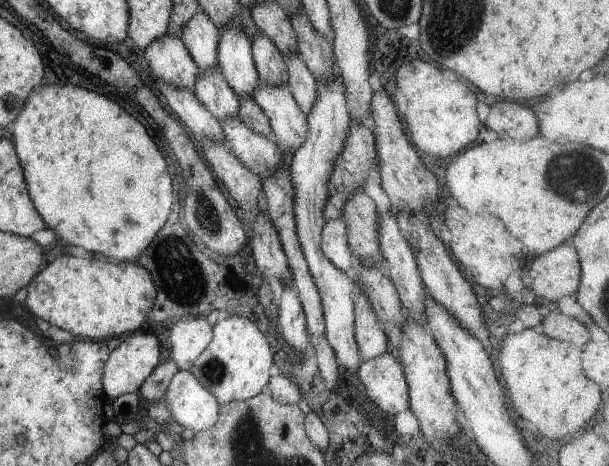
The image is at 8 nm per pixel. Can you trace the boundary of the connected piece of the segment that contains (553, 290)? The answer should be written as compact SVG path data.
M567 242L536 257L529 265L532 279L531 299L555 305L565 296L573 296L580 284L577 250Z

